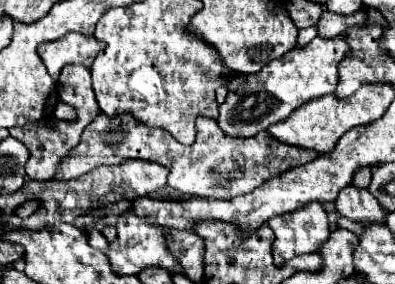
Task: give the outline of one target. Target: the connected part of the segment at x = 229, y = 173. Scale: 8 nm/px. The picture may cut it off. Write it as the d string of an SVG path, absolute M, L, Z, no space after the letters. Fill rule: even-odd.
M98 114L82 132L82 138L78 142L78 146L74 150L70 150L62 162L58 164L56 168L56 174L52 180L72 180L72 178L78 178L98 166L118 166L126 160L132 160L132 158L138 158L138 160L150 160L150 162L156 162L156 164L162 164L170 170L170 176L168 176L168 186L182 192L184 196L204 196L204 198L236 198L236 196L242 196L246 194L246 188L244 188L244 180L246 176L252 176L254 184L252 184L252 190L256 186L260 186L262 182L266 182L270 176L276 176L280 172L286 172L288 168L292 166L298 166L298 164L306 164L308 160L316 158L318 154L310 154L310 150L298 150L298 148L292 148L292 146L270 146L270 136L266 136L264 132L262 134L256 134L254 138L226 138L226 134L222 134L222 130L218 130L218 124L214 120L208 120L208 118L198 118L198 126L196 126L198 134L196 134L196 142L194 146L182 146L180 142L176 142L174 138L170 138L170 134L166 134L164 130L150 130L148 126L138 126L138 122L134 122L134 118L126 118L126 114L122 114L122 118L106 118L104 114ZM232 184L240 184L240 194L232 194Z

